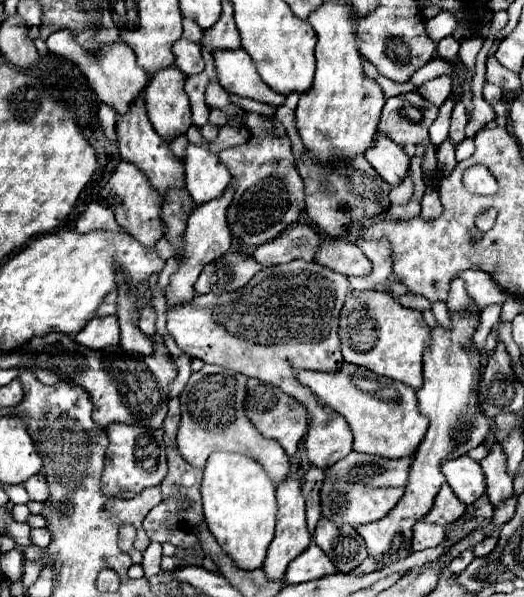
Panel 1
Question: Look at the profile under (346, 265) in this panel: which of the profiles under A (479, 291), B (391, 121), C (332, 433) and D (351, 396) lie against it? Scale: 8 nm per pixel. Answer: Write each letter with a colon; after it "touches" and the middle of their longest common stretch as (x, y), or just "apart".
A: apart
B: apart
C: touches (331, 269)
D: apart

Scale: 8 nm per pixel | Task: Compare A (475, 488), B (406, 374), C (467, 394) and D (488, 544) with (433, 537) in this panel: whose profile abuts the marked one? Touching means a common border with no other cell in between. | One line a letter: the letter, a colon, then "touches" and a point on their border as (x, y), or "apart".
A: apart
B: apart
C: touches (412, 534)
D: apart

